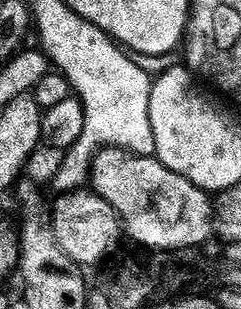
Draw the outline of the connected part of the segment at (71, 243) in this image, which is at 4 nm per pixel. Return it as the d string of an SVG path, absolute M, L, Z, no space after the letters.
M78 190L64 193L59 200L53 204L53 227L56 241L60 248L80 267L93 266L99 263L115 247L120 240L123 240L123 223L116 209L108 201L91 190Z

